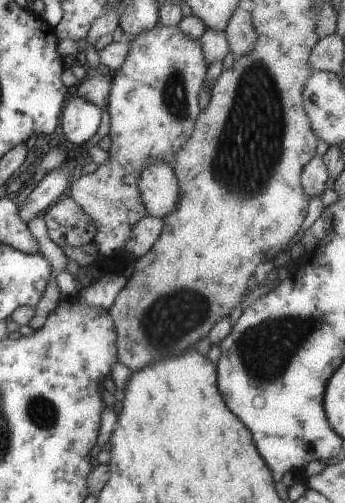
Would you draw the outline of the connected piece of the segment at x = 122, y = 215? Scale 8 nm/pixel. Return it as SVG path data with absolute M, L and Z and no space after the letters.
M155 23L153 28L139 32L127 43L129 52L121 68L117 68L108 92L106 111L109 114L110 146L107 150L107 159L93 172L80 174L77 180L70 181L66 193L81 205L81 210L89 216L89 220L93 220L94 234L91 243L96 248L93 266L101 273L116 271L124 263L128 255L123 252L123 244L129 238L135 222L139 222L146 215L146 209L137 188L137 174L141 168L149 164L173 166L173 160L179 148L191 136L197 113L200 111L197 100L206 70L199 40L191 40L189 36L185 36L177 25L161 26Z

